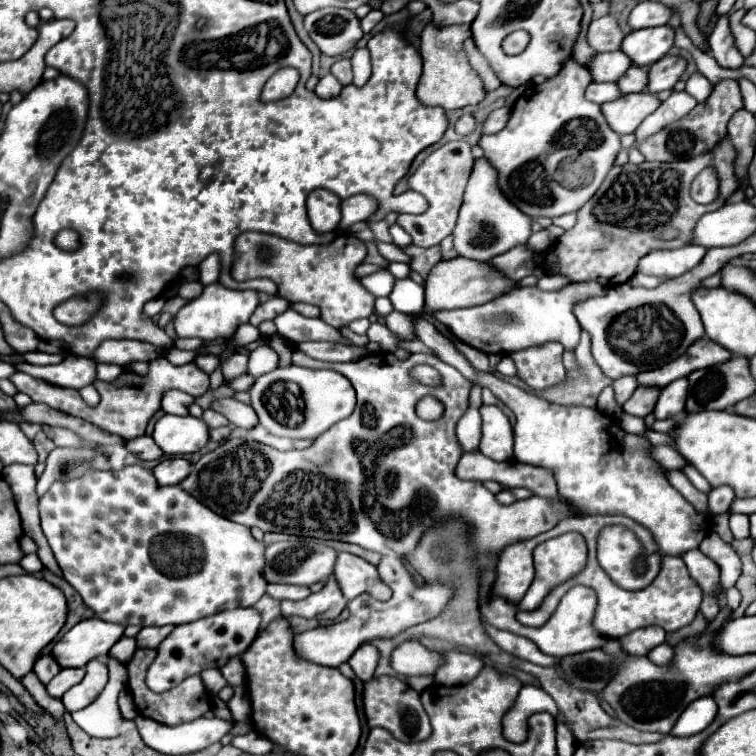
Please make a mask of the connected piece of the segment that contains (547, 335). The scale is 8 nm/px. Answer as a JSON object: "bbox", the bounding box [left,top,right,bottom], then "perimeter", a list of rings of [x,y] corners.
{"bbox":[435,281,608,354],"perimeter":[[[595,281],[573,282],[557,292],[543,292],[539,288],[515,288],[511,292],[505,292],[503,296],[493,298],[491,302],[485,302],[481,306],[473,308],[459,308],[459,310],[443,310],[437,312],[435,318],[445,324],[461,342],[485,352],[485,354],[509,354],[513,350],[523,350],[531,346],[539,346],[545,342],[561,342],[567,350],[575,350],[581,334],[581,326],[575,320],[575,304],[579,300],[587,300],[590,297],[603,296],[607,294],[608,287],[602,286]]]}

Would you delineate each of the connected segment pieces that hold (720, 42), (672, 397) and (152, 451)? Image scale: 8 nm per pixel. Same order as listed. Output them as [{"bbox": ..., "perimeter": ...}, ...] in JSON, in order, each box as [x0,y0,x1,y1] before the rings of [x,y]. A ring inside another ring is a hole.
[{"bbox":[709,14,745,68],"perimeter":[[[727,14],[717,18],[717,26],[715,26],[715,38],[709,38],[709,46],[711,46],[711,54],[717,60],[719,66],[723,68],[741,68],[745,66],[743,56],[739,54],[739,50],[735,48],[733,42],[733,34],[729,30],[729,18]]]},{"bbox":[655,378,687,418],"perimeter":[[[687,378],[675,380],[675,384],[669,384],[661,390],[657,406],[655,406],[655,418],[677,418],[685,410],[685,396],[687,396]]]},{"bbox":[125,436,163,460],"perimeter":[[[139,436],[135,440],[129,440],[125,444],[125,448],[141,460],[159,460],[163,456],[161,448],[155,444],[155,440],[151,436]]]}]

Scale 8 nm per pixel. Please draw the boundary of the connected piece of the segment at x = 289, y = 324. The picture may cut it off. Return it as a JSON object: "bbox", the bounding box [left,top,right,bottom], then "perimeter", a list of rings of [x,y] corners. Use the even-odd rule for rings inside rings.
{"bbox":[275,308,353,344],"perimeter":[[[291,308],[275,318],[275,326],[277,326],[279,334],[283,334],[287,340],[291,340],[295,344],[305,342],[305,340],[327,340],[327,342],[353,344],[339,330],[335,330],[329,324],[325,324],[323,320],[319,320],[319,318],[305,318],[305,316],[297,314]]]}

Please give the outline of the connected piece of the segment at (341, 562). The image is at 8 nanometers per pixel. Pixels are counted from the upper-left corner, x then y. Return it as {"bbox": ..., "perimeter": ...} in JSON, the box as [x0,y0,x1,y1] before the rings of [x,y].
{"bbox":[335,552,391,600],"perimeter":[[[341,552],[335,564],[335,578],[345,594],[347,600],[353,600],[355,596],[371,594],[377,600],[389,600],[391,598],[391,588],[379,580],[377,566],[369,564],[367,560]]]}

